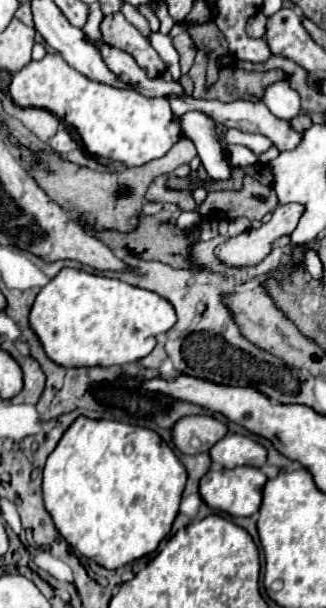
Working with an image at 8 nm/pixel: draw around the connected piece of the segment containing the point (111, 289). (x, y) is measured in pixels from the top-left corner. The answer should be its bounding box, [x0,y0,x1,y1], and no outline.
[30,269,176,367]

